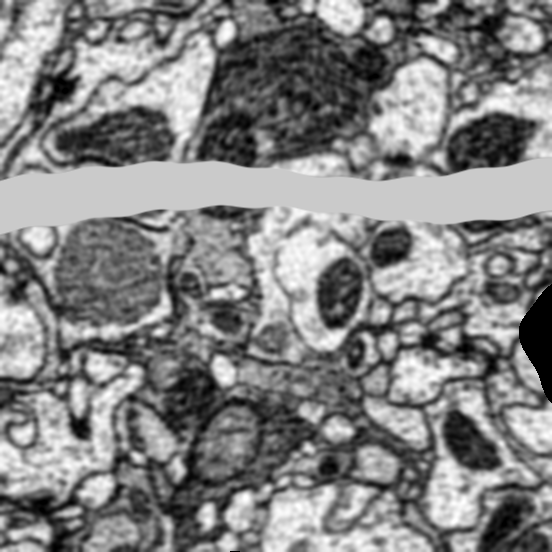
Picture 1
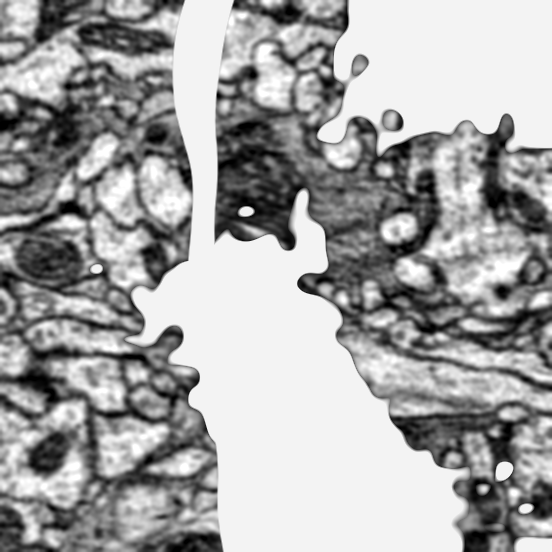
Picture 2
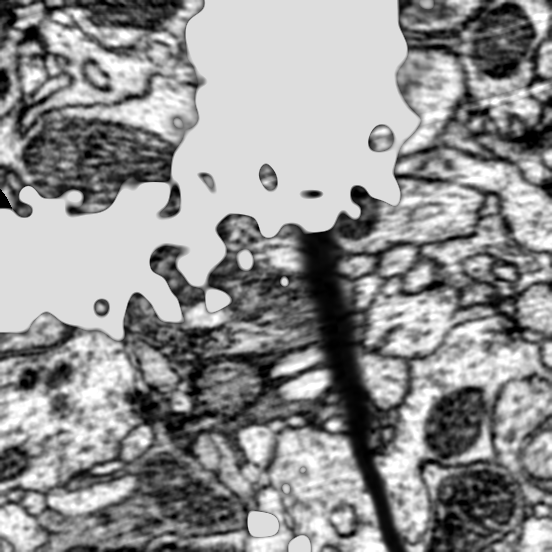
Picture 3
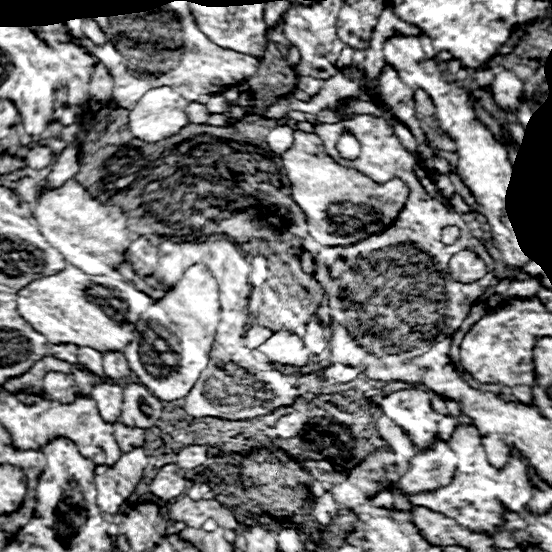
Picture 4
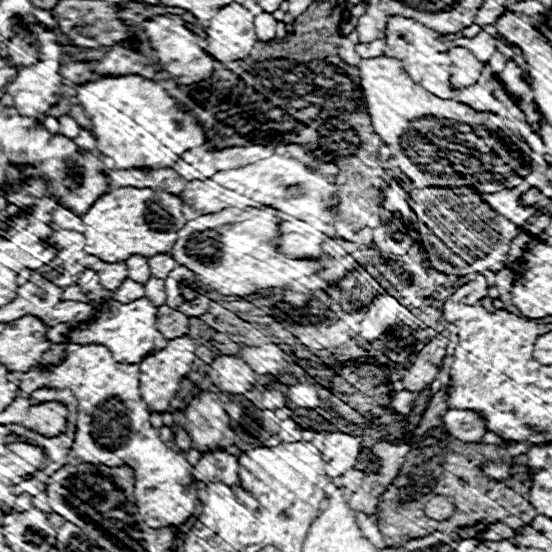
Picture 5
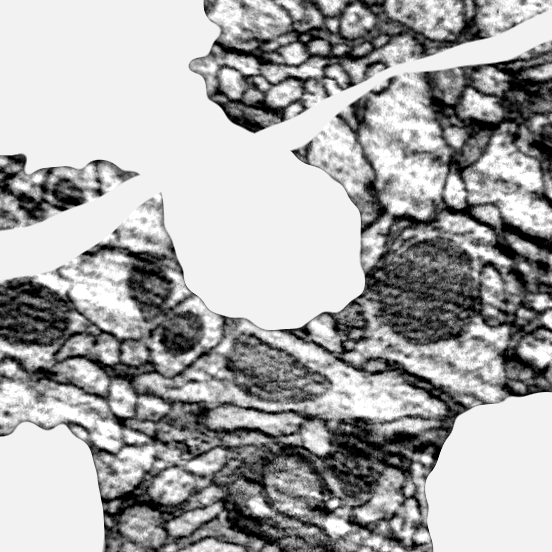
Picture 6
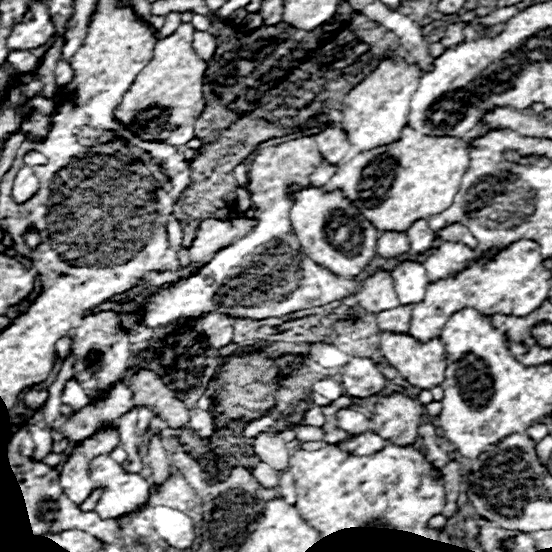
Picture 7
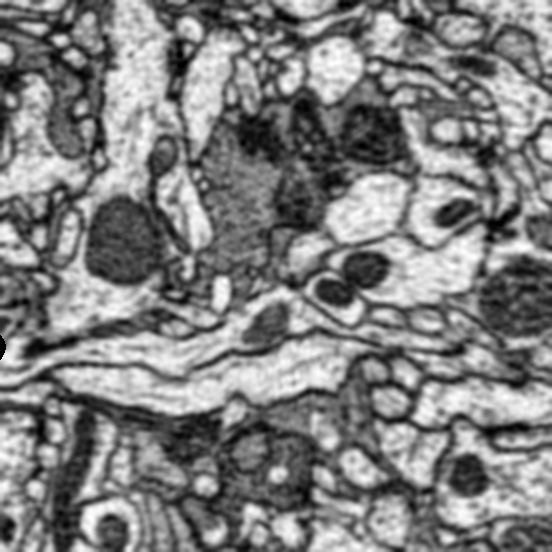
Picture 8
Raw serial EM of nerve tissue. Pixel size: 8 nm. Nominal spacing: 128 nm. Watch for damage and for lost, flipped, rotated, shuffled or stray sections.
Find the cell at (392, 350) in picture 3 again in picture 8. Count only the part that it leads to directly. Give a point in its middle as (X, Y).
(493, 405)

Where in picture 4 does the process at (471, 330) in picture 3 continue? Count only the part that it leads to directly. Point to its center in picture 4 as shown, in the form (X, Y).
(68, 534)

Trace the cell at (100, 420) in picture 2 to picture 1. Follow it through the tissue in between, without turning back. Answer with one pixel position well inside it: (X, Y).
(406, 423)

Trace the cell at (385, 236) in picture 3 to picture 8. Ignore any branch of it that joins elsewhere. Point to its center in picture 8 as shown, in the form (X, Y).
(393, 273)

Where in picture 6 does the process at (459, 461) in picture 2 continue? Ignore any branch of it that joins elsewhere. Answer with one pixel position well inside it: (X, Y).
(411, 513)

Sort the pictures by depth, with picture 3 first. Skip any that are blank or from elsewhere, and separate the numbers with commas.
3, 5, 1, 4, 7, 6, 8, 2

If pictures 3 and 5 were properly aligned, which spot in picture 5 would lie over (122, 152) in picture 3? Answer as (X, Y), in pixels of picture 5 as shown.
(451, 141)

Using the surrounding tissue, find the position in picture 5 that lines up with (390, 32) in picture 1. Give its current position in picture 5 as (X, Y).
(173, 65)

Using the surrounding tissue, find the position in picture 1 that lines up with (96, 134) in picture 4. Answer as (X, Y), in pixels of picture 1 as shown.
(392, 32)

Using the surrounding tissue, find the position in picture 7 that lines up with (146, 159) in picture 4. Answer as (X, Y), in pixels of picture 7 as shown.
(321, 37)

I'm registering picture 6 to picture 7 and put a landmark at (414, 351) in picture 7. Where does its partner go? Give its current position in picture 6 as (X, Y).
(121, 450)

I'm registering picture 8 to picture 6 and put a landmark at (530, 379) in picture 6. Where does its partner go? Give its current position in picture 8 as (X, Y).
(2, 318)

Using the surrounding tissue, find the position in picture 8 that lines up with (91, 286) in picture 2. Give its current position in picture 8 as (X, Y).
(470, 329)

